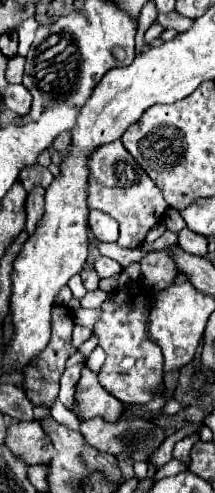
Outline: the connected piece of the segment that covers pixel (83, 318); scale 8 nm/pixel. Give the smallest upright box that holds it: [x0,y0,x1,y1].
[73,308,101,328]

